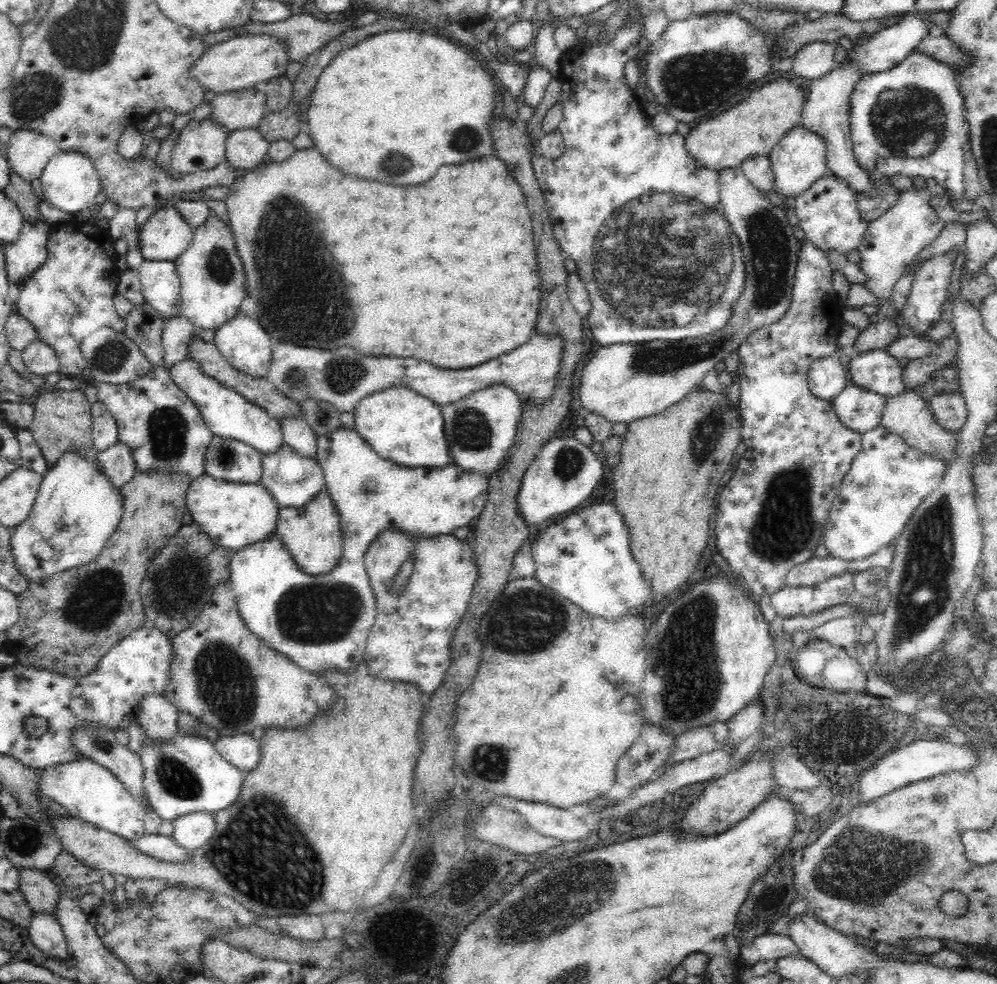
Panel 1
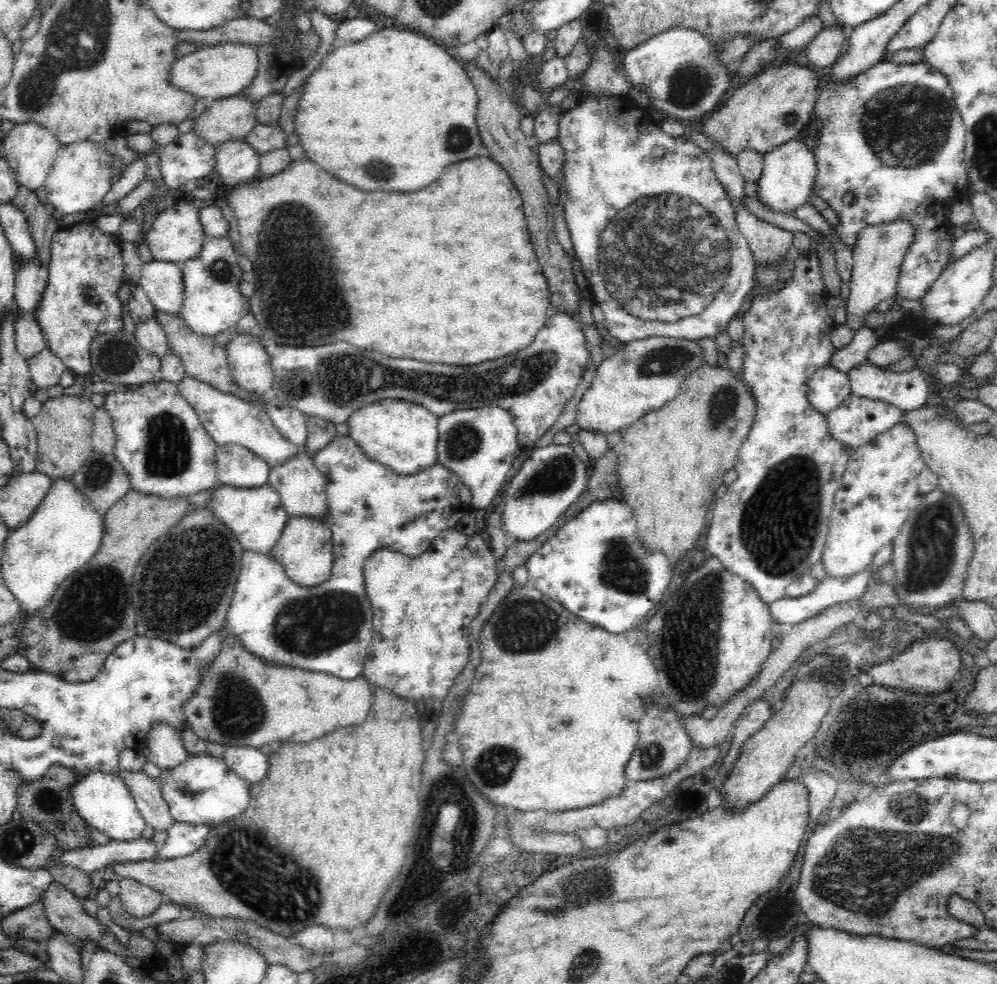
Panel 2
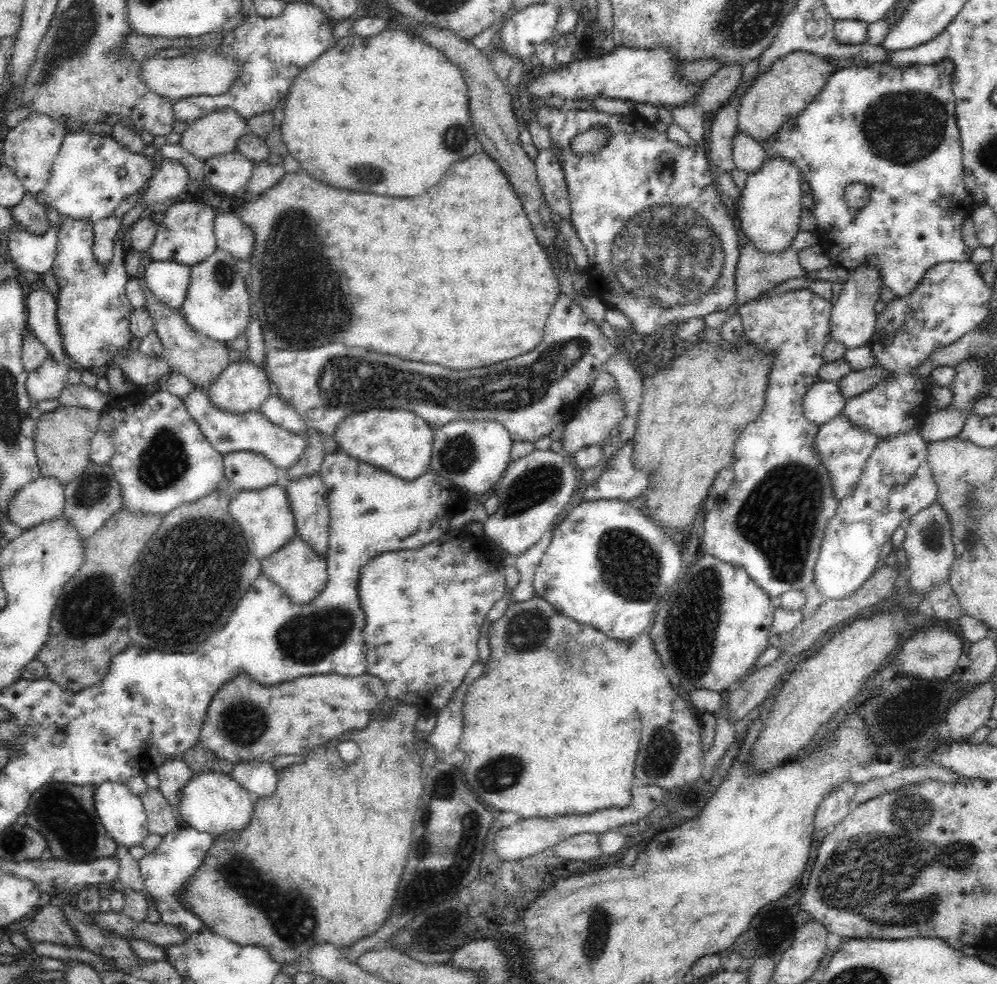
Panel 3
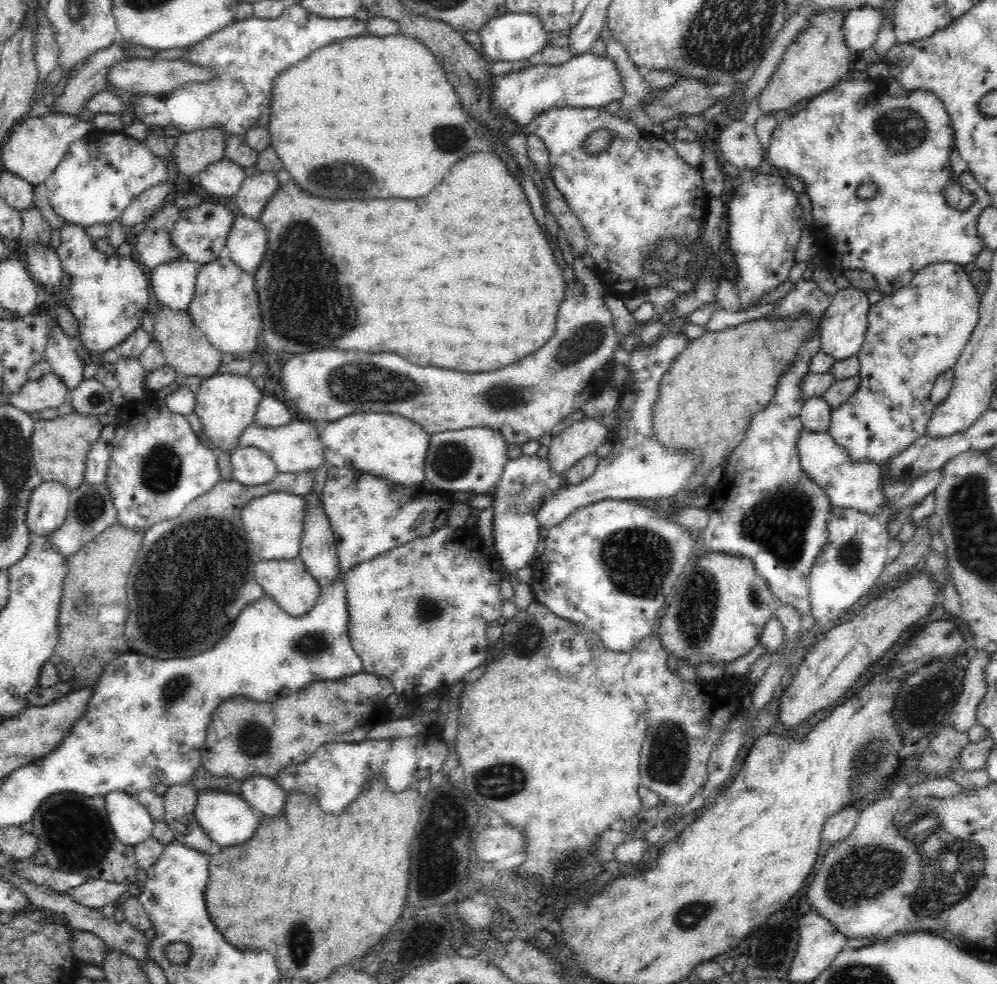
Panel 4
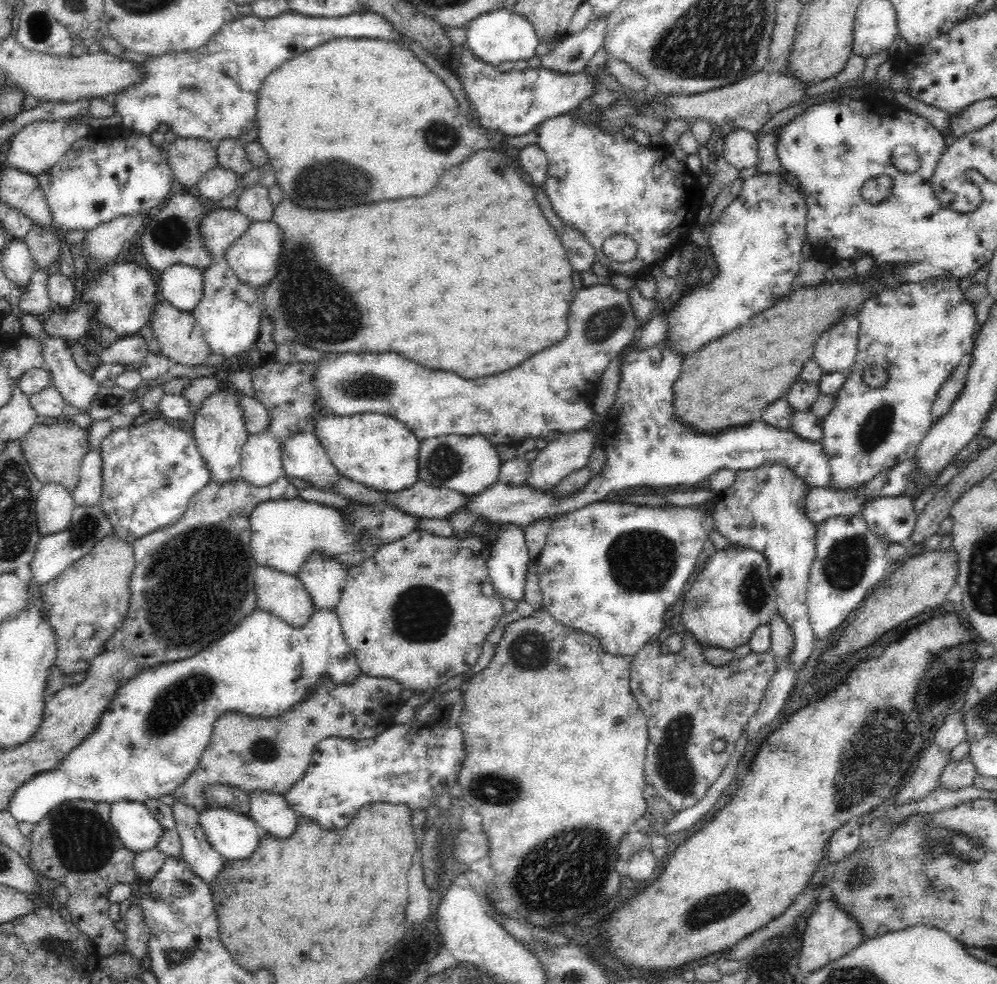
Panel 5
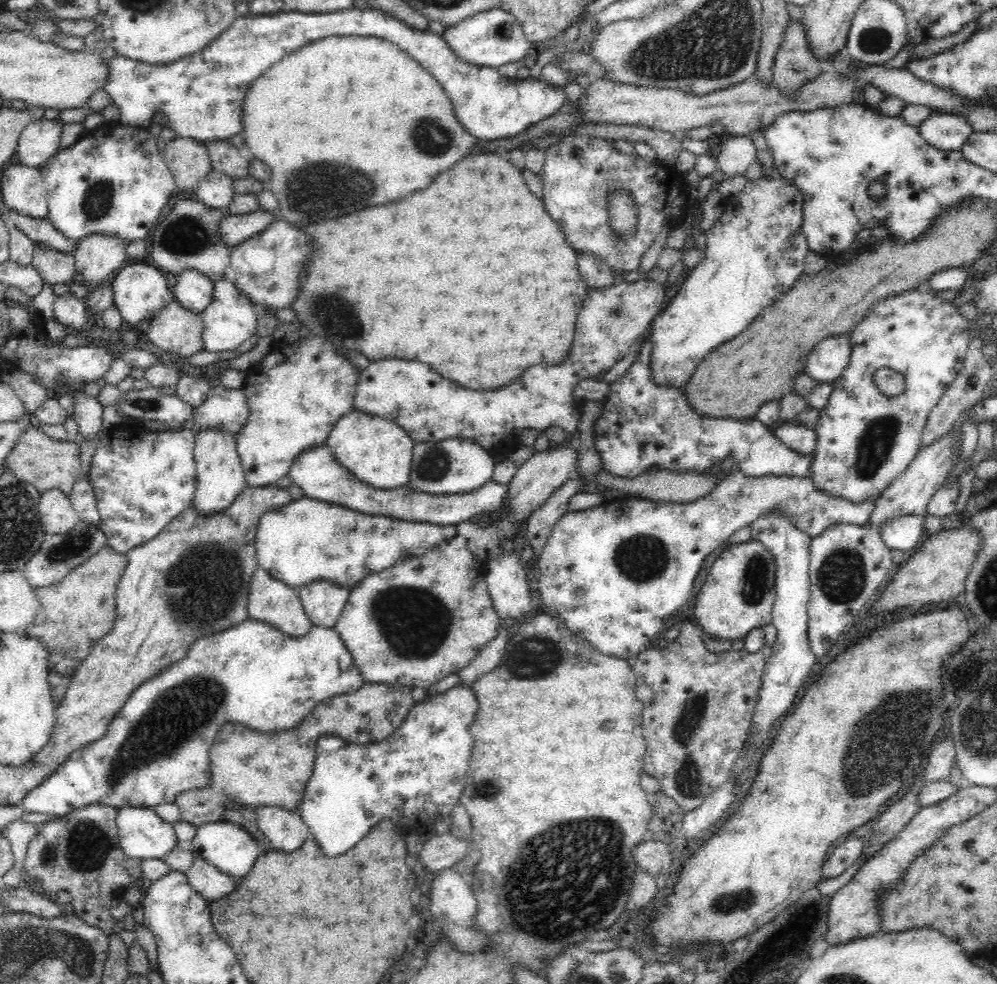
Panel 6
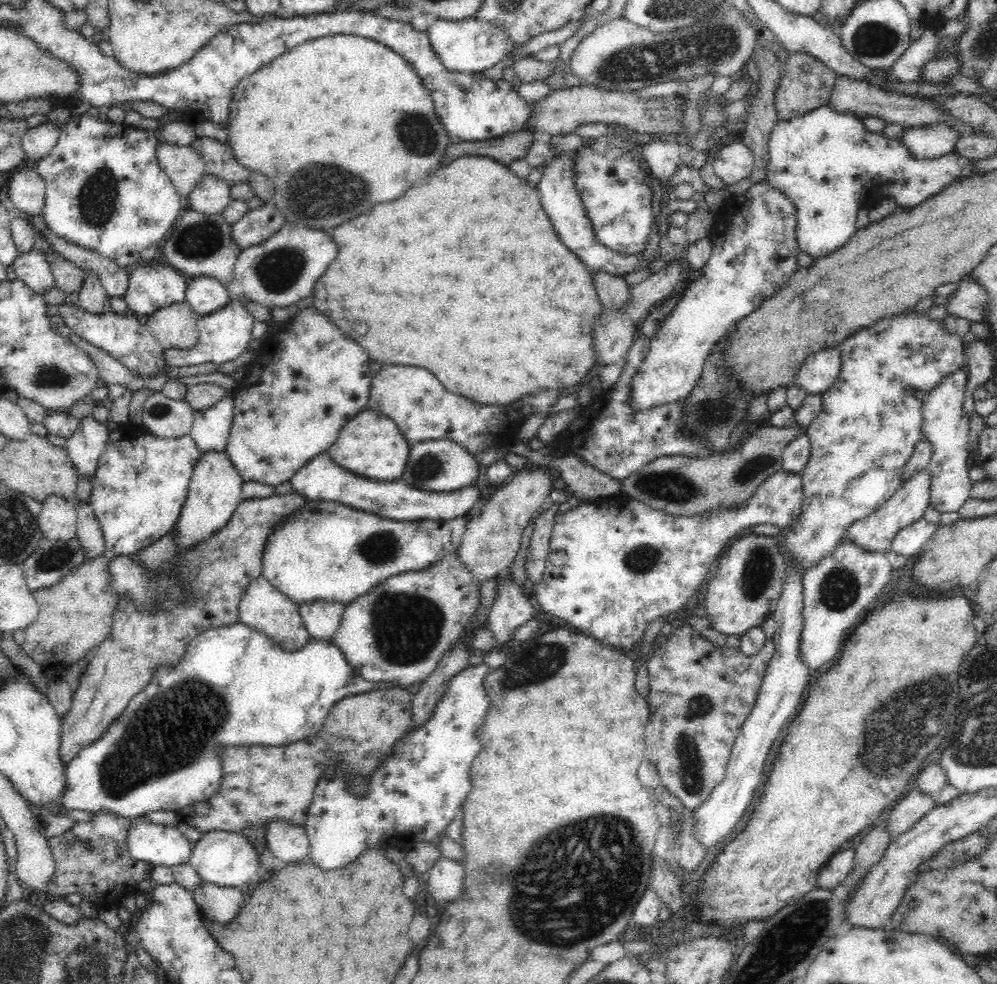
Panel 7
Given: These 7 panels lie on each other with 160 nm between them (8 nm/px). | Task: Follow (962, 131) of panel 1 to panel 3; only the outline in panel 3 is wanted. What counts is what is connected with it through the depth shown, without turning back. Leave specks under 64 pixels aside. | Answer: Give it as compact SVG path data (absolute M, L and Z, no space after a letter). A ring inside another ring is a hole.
M886 62L871 63L869 67L852 66L836 70L816 96L799 114L791 120L792 124L786 122L781 126L780 131L766 141L762 141L762 148L766 159L782 158L794 164L804 181L810 184L810 194L813 196L813 206L811 211L816 217L816 236L819 239L818 245L828 254L833 265L843 267L853 271L856 267L870 265L880 273L882 284L890 288L896 297L906 296L918 286L920 278L930 266L940 262L950 262L954 260L970 261L972 251L962 238L962 224L966 219L970 219L970 212L975 208L973 194L965 187L963 173L965 168L962 163L961 139L959 129L956 125L955 97L950 87L950 65L940 64L936 66L916 65L905 69L896 69L886 65ZM852 182L862 182L870 188L870 197L867 202L861 203L860 207L854 210L848 206L844 200L844 188Z

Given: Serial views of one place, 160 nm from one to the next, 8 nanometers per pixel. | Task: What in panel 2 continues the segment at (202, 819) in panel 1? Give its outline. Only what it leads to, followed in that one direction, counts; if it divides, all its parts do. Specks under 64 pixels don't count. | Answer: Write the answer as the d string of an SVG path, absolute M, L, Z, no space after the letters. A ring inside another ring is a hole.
M175 822L166 834L166 840L150 862L172 862L176 858L192 856L206 840L210 826Z

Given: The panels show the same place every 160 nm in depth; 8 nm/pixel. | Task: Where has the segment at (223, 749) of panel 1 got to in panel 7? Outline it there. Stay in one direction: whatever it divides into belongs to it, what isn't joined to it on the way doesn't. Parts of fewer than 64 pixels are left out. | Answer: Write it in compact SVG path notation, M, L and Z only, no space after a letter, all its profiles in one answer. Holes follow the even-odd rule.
M280 819L272 821L265 830L265 839L272 856L284 866L309 858L309 840L303 826L292 826Z

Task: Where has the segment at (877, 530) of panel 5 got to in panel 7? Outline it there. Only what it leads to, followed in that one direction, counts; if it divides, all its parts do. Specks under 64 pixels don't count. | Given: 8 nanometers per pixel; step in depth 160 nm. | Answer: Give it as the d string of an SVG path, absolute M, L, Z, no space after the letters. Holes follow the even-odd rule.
M924 517L903 528L895 534L891 550L893 554L916 556L925 544L933 537L937 525L928 522Z

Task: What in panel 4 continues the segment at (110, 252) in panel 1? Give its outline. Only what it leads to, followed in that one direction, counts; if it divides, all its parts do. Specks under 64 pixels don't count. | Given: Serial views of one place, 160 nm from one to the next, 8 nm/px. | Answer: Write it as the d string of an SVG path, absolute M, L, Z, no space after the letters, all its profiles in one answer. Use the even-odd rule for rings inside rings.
M64 224L60 230L62 243L57 255L60 257L63 272L70 274L71 282L68 290L61 298L65 301L70 312L78 321L79 336L76 342L82 343L86 350L94 353L94 359L100 359L100 354L116 348L135 330L142 329L142 318L148 308L148 280L143 273L143 267L129 257L120 257L115 254L104 254L94 248L94 241L85 233L85 227L80 225Z

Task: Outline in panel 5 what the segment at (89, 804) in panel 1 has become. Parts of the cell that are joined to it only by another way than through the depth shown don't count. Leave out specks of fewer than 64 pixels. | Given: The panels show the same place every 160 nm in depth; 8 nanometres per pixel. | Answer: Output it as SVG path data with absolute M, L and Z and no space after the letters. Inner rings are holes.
M118 801L111 804L111 823L119 841L135 855L156 849L165 829L143 802Z

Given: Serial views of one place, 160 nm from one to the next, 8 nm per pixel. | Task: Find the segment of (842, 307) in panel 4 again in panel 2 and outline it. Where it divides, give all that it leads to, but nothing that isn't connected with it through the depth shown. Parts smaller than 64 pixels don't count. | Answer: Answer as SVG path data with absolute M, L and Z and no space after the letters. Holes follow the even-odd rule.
M892 221L862 230L853 249L853 266L849 282L849 296L846 298L846 321L854 334L864 328L867 315L876 309L882 300L891 300L895 296L900 262L904 252L914 242L915 229L908 221Z

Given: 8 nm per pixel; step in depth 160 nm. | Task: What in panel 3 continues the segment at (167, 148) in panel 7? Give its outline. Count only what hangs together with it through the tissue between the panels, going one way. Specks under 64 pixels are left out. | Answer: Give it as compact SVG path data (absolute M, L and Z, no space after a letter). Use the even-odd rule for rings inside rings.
M234 110L212 111L187 126L179 144L193 157L206 161L234 151L237 141L247 133L247 122Z

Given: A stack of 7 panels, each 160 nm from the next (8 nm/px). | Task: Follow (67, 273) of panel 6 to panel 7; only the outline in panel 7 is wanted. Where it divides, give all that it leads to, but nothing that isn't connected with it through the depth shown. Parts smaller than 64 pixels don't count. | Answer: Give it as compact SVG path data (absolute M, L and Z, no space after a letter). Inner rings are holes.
M48 251L45 257L55 278L55 288L61 288L68 295L79 292L87 277L87 271L61 257L56 251Z

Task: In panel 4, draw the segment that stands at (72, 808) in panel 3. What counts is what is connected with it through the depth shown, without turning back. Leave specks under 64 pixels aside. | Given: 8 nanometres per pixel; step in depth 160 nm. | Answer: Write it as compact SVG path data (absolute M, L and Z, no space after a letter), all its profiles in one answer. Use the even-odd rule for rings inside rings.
M65 792L47 798L34 813L33 835L38 838L37 859L50 868L84 875L86 880L136 883L135 848L118 840L107 817L104 798L86 798Z

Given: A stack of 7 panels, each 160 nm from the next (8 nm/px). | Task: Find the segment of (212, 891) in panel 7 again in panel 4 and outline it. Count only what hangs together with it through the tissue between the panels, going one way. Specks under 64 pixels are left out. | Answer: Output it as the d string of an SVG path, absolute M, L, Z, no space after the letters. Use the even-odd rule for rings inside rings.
M192 784L167 787L162 797L165 822L174 833L175 840L212 858L214 855L210 855L210 849L213 840L206 836L194 814L198 795Z

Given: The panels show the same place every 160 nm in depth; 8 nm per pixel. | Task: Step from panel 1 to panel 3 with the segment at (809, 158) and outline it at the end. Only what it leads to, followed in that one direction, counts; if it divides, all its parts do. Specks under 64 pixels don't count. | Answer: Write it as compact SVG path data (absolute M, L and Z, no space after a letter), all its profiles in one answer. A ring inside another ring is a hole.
M782 158L767 159L761 169L748 176L732 213L740 227L738 232L756 251L777 255L793 248L794 240L801 232L799 224L803 206L800 178L798 168Z

